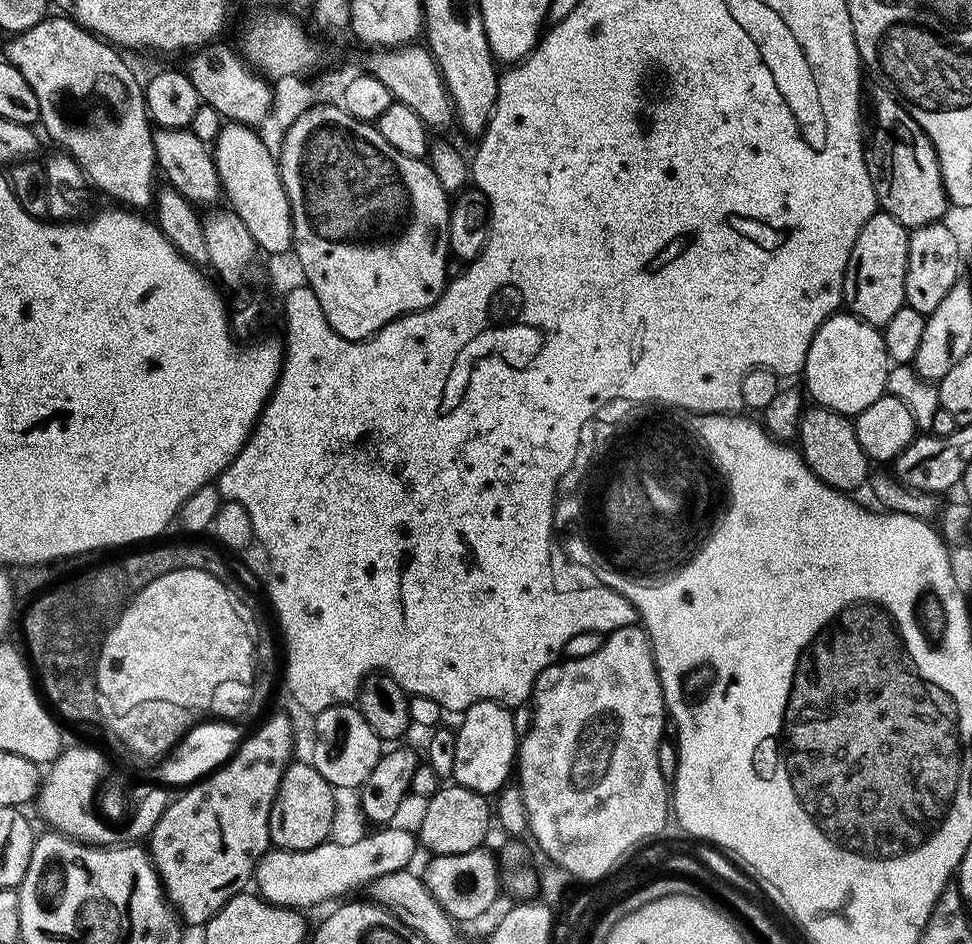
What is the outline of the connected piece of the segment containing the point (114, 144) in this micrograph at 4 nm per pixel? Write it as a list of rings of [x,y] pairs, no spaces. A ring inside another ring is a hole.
[[[89,34],[89,35],[88,35],[88,36],[87,36],[87,37],[86,37],[86,38],[82,38],[82,37],[81,37],[81,36],[79,36],[79,35],[76,35],[76,48],[64,48],[64,44],[60,44],[60,48],[48,48],[48,52],[44,52],[44,56],[52,56],[52,60],[40,60],[40,64],[44,64],[44,68],[48,68],[48,80],[40,80],[40,119],[41,119],[41,121],[42,121],[42,128],[45,128],[45,130],[46,130],[46,131],[48,131],[48,136],[49,136],[49,138],[50,138],[50,139],[52,139],[52,140],[53,140],[53,142],[54,142],[54,143],[56,143],[56,144],[61,144],[61,146],[62,146],[62,147],[64,147],[64,148],[61,148],[61,149],[64,149],[64,150],[66,150],[66,152],[67,152],[67,155],[69,155],[69,156],[71,156],[71,157],[72,157],[72,158],[73,158],[73,159],[75,159],[75,160],[76,160],[76,161],[77,161],[77,163],[79,163],[79,164],[80,164],[80,165],[81,165],[81,167],[82,167],[82,168],[83,168],[83,170],[84,170],[84,172],[85,172],[85,174],[86,174],[86,176],[87,176],[87,177],[88,177],[88,179],[89,179],[89,181],[91,181],[91,183],[92,183],[92,184],[93,184],[93,185],[95,185],[95,187],[96,187],[96,188],[97,188],[97,189],[98,189],[98,187],[100,187],[100,188],[101,188],[101,190],[102,190],[102,191],[104,191],[104,192],[105,192],[105,194],[106,194],[106,195],[108,195],[108,196],[109,196],[109,198],[110,198],[110,199],[112,199],[112,200],[117,200],[117,202],[118,202],[118,203],[120,203],[120,204],[117,204],[117,205],[120,205],[120,206],[123,206],[123,207],[124,207],[124,208],[125,208],[125,209],[128,209],[128,210],[145,210],[145,209],[144,209],[144,208],[148,208],[148,207],[150,207],[150,209],[151,209],[151,208],[152,208],[152,207],[153,207],[153,204],[154,204],[154,197],[155,197],[155,196],[156,196],[156,195],[157,195],[157,192],[158,192],[158,185],[157,185],[157,186],[156,186],[156,176],[157,176],[157,180],[158,180],[158,165],[157,165],[157,163],[156,163],[156,147],[155,147],[155,146],[154,146],[154,124],[153,124],[153,121],[152,121],[152,120],[151,120],[151,119],[150,119],[150,115],[149,115],[149,110],[148,110],[148,103],[147,103],[147,101],[146,101],[146,100],[145,100],[145,89],[144,89],[144,88],[143,88],[143,87],[142,87],[142,84],[141,84],[141,86],[140,86],[140,84],[139,84],[139,82],[138,82],[138,81],[136,81],[136,76],[135,76],[135,74],[134,74],[134,73],[132,73],[132,72],[131,72],[131,70],[130,70],[130,69],[128,69],[128,68],[127,68],[127,66],[126,66],[126,65],[124,65],[124,60],[123,60],[123,58],[122,58],[122,57],[120,57],[120,56],[119,56],[119,55],[120,55],[120,56],[123,56],[123,55],[121,55],[121,53],[120,53],[120,52],[119,52],[119,51],[117,51],[117,49],[116,49],[116,48],[115,48],[115,47],[113,47],[113,45],[111,45],[111,44],[109,44],[109,43],[107,43],[107,42],[101,42],[101,41],[100,41],[100,40],[99,40],[99,39],[97,39],[97,37],[95,37],[95,36],[93,36],[93,35],[91,35],[91,34]],[[68,94],[71,94],[71,95],[73,95],[73,97],[74,97],[74,100],[72,100],[72,101],[71,101],[71,103],[70,103],[70,104],[69,104],[69,103],[67,103],[67,102],[66,102],[66,100],[65,100],[65,99],[64,99],[64,98],[65,98],[65,97],[66,97],[66,95],[68,95]],[[94,94],[96,94],[96,95],[97,95],[97,96],[98,96],[98,97],[99,97],[99,98],[100,98],[100,99],[102,99],[102,100],[106,100],[106,101],[107,101],[107,102],[108,102],[108,103],[110,103],[110,104],[112,104],[112,106],[113,106],[113,108],[114,108],[114,110],[102,110],[102,109],[100,109],[100,108],[99,108],[99,106],[98,106],[98,105],[96,105],[96,104],[94,104],[94,105],[92,105],[92,106],[91,106],[91,108],[90,108],[90,111],[88,111],[88,112],[87,112],[87,113],[86,113],[86,114],[85,114],[85,116],[84,116],[84,108],[83,108],[83,106],[82,106],[82,105],[81,105],[81,104],[82,104],[82,102],[83,102],[83,100],[84,100],[84,99],[86,99],[86,98],[90,98],[90,97],[92,97],[92,96],[93,96],[93,95],[94,95]],[[83,116],[84,116],[84,120],[85,120],[85,122],[86,122],[86,123],[87,123],[87,124],[88,124],[88,128],[89,128],[89,130],[90,130],[90,131],[92,131],[92,137],[90,137],[90,138],[89,138],[89,140],[88,140],[88,144],[87,144],[87,142],[86,142],[86,141],[84,141],[84,128],[83,128],[83,124],[84,124],[84,120],[83,120]]]

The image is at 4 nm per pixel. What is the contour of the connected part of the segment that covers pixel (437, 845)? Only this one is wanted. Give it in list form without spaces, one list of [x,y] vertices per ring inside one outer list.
[[[444,786],[440,793],[428,804],[428,809],[424,812],[424,821],[420,824],[418,831],[418,840],[421,845],[429,848],[433,857],[446,855],[464,855],[472,851],[478,851],[485,847],[484,839],[488,836],[492,824],[494,828],[494,808],[490,803],[488,805],[487,795],[471,788],[461,788],[459,786]]]

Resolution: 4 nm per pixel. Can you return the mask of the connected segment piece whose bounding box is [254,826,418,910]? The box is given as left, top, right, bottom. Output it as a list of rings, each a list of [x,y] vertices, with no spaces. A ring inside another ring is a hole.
[[[388,826],[383,830],[376,830],[373,836],[368,836],[365,840],[356,840],[353,844],[335,844],[335,842],[329,842],[327,844],[323,844],[322,846],[318,846],[314,850],[310,850],[309,852],[285,852],[283,850],[272,850],[265,855],[264,859],[261,860],[260,864],[256,868],[256,875],[254,877],[255,887],[260,887],[258,889],[259,895],[263,897],[263,899],[267,900],[269,904],[276,904],[280,908],[290,908],[293,910],[305,910],[304,908],[320,908],[323,904],[328,904],[331,900],[340,900],[343,901],[345,898],[343,896],[348,896],[351,892],[356,892],[359,888],[364,888],[367,886],[375,885],[376,881],[381,880],[382,878],[386,878],[387,876],[393,876],[394,874],[398,874],[399,872],[403,872],[405,870],[411,869],[413,866],[412,859],[416,856],[416,848],[418,849],[418,840],[415,835],[412,836],[407,832],[404,828],[396,828],[397,826]]]

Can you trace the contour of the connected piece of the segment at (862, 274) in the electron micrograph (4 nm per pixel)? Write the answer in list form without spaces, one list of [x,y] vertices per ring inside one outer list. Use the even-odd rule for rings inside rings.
[[[883,210],[877,211],[858,234],[858,242],[852,251],[848,273],[844,279],[844,304],[851,315],[857,316],[874,329],[887,328],[894,314],[898,314],[898,310],[907,305],[909,235],[909,229],[903,228],[893,216]]]

